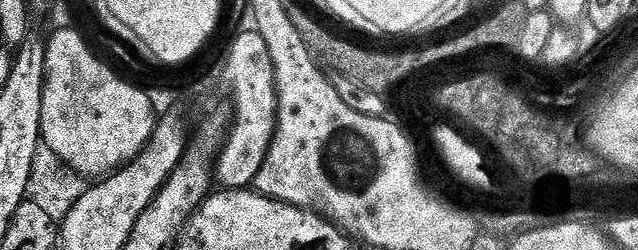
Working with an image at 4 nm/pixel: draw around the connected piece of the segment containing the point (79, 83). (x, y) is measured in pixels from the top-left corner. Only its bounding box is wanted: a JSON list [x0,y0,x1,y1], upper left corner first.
[41,30,156,177]

